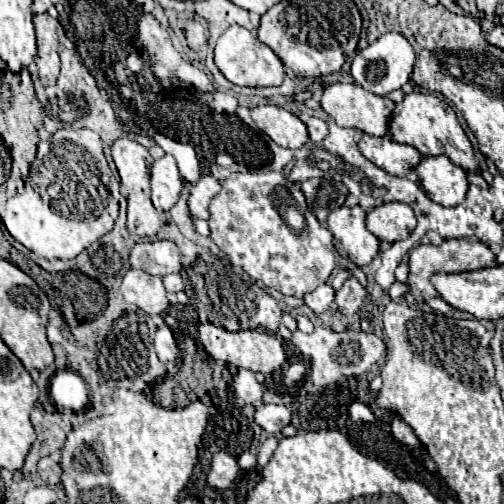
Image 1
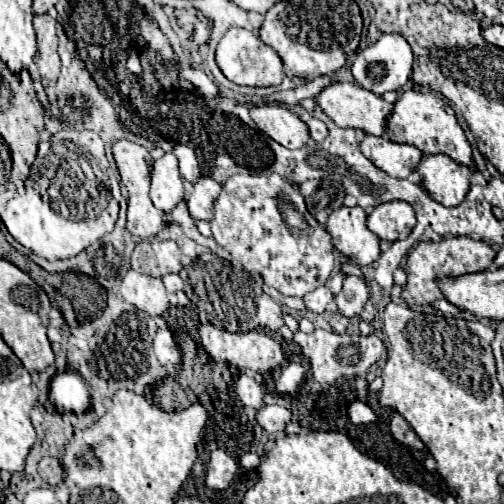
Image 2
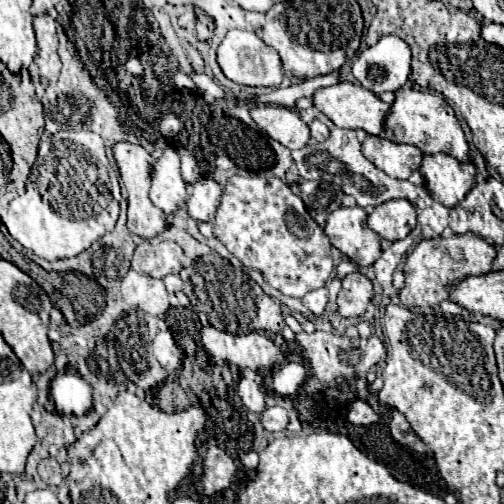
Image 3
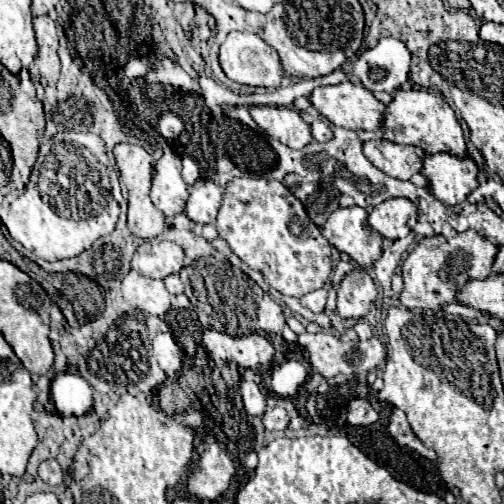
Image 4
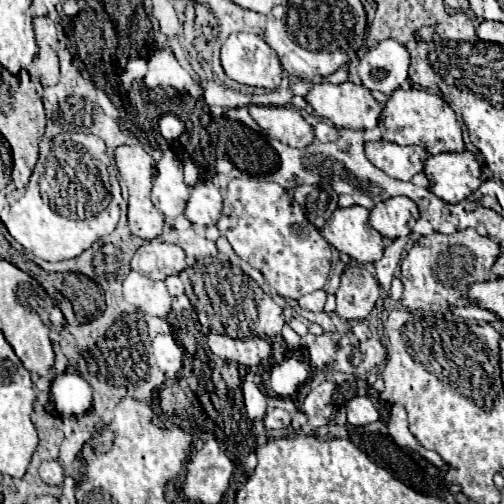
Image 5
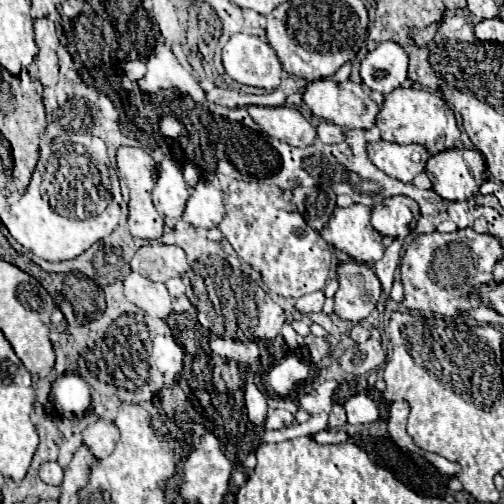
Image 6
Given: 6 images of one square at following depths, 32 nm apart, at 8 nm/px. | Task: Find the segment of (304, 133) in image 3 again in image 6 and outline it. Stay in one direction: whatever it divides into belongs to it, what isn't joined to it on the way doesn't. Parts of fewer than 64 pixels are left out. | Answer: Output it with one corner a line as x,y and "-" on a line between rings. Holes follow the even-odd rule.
248,106
248,114
264,134
290,146
306,148
316,140
316,128
294,106

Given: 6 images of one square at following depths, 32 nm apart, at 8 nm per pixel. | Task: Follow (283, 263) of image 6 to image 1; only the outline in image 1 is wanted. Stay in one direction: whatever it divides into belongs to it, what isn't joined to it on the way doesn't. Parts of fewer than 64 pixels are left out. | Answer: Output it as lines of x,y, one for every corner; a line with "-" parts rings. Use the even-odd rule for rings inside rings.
246,172
232,174
222,182
220,194
210,204
210,238
218,244
226,256
240,264
254,282
276,288
284,296
302,298
324,284
334,270
334,244
332,232
322,226
316,216
308,210
304,194
298,184
290,182
278,172
-
294,216
300,216
300,224
294,224

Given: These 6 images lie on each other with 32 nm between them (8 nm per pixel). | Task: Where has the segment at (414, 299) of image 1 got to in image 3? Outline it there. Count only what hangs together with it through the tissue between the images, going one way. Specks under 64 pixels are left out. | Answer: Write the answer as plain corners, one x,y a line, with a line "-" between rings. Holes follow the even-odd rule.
474,232
456,234
452,238
428,238
422,240
404,262
404,278
406,284
400,290
400,304
406,308
436,308
440,302
450,300
448,288
456,286
460,280
468,276
484,276
492,270
492,260
496,256
496,248
488,244
484,238

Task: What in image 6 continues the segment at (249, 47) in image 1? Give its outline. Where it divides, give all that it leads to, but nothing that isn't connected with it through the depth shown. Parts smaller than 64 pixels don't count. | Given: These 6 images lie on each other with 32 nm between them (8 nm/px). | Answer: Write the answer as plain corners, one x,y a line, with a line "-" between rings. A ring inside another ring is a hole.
234,34
222,50
226,74
240,84
276,90
282,80
282,64
276,52
258,36

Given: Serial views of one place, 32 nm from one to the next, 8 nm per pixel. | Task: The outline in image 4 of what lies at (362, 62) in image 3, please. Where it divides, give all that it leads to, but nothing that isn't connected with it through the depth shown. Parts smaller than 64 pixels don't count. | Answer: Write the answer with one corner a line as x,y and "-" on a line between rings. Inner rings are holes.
382,38
374,48
362,52
354,64
354,74
370,92
384,90
394,94
408,82
410,52
404,42
396,38

